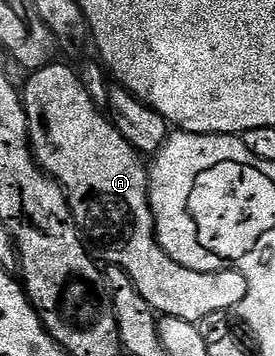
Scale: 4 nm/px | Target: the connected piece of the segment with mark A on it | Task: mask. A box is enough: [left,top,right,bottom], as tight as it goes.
[21,65,247,324]

